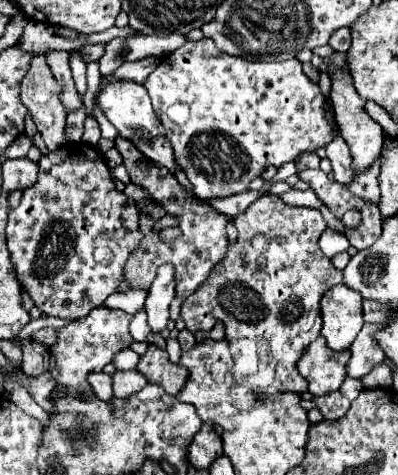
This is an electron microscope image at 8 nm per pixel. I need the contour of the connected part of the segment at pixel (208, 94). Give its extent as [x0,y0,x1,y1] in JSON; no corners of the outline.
[145,37,333,199]

